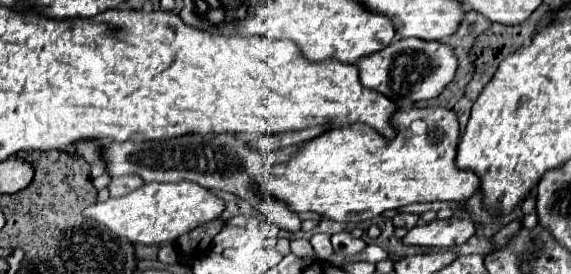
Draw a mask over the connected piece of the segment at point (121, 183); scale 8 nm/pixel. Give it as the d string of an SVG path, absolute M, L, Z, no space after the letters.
M118 176L118 178L112 178L108 190L110 190L110 196L124 196L124 194L130 194L132 190L144 186L144 180L140 176Z

